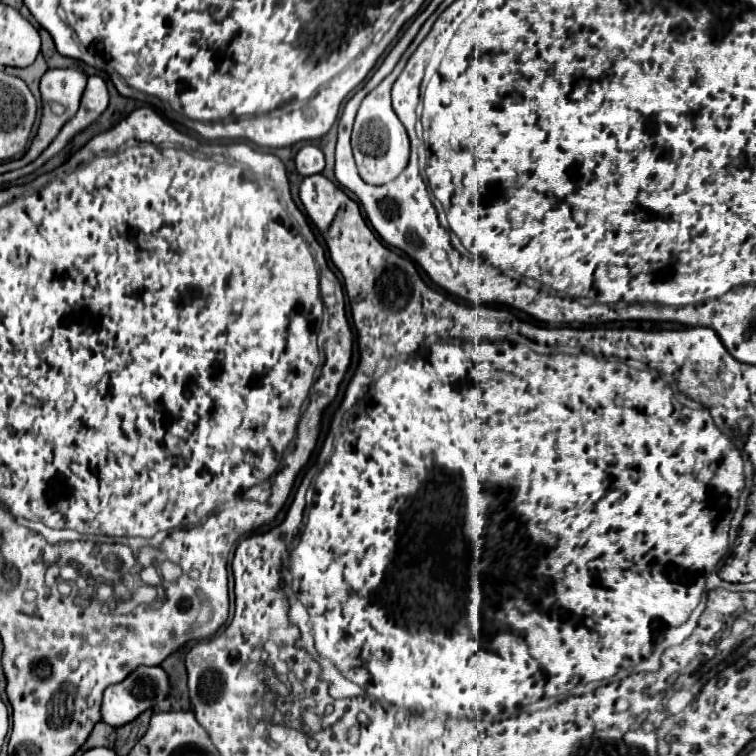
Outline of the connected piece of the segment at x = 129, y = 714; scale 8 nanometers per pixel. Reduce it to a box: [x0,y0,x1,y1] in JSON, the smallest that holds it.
[101,667,171,727]

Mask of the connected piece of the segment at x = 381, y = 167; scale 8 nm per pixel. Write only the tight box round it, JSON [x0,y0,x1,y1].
[351,59,409,185]

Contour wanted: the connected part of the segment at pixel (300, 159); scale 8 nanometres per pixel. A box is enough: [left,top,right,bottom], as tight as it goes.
[295,145,325,177]

